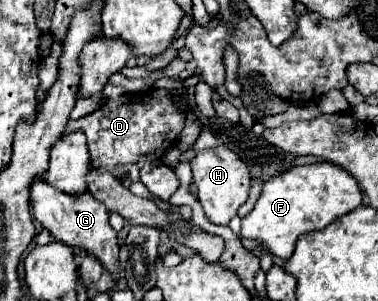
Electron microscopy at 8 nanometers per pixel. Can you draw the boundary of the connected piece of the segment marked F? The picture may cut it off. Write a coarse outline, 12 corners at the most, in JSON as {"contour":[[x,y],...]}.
{"contour":[[330,162],[264,182],[242,238],[288,260],[300,234],[352,212],[362,192]]}

